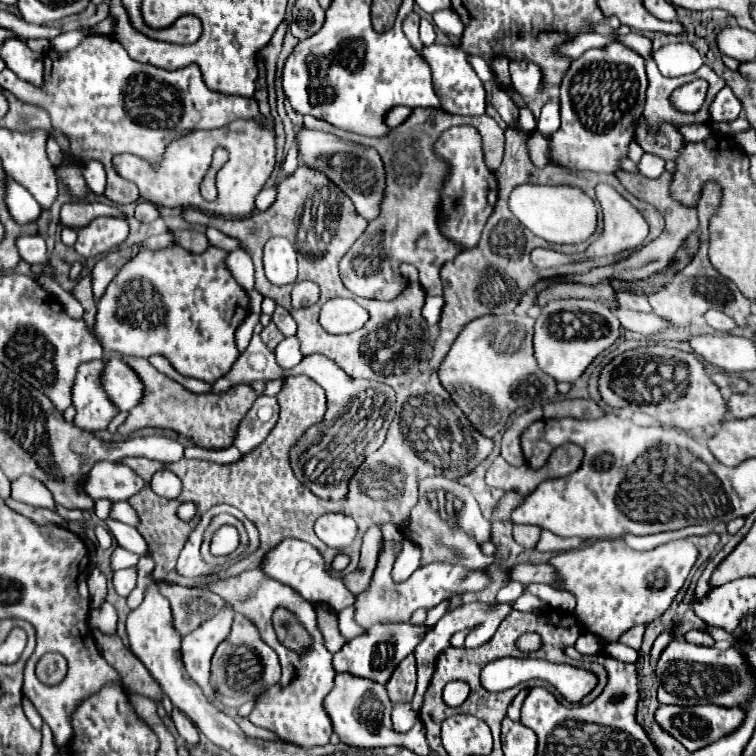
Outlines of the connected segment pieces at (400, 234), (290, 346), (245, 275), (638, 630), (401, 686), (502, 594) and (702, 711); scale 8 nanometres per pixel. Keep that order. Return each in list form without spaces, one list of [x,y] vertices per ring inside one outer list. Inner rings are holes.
[[[413,108],[409,118],[383,138],[369,138],[339,130],[315,116],[305,116],[303,126],[331,132],[343,140],[373,146],[379,150],[385,162],[387,190],[381,206],[381,216],[369,222],[365,234],[341,258],[339,270],[343,284],[357,296],[391,300],[407,286],[407,280],[403,280],[403,276],[399,274],[399,262],[409,262],[419,270],[419,282],[426,294],[442,296],[441,266],[461,254],[461,248],[453,246],[451,240],[445,240],[445,236],[441,236],[441,230],[437,228],[441,184],[449,174],[449,164],[439,162],[439,158],[433,156],[433,144],[437,142],[441,132],[447,130],[447,112],[437,108]]]
[[[295,336],[291,338],[285,338],[277,348],[275,348],[275,358],[277,358],[277,364],[285,370],[297,366],[301,362],[301,352],[299,352],[299,340]]]
[[[243,250],[231,252],[227,258],[227,266],[233,272],[235,280],[249,292],[253,290],[253,260],[249,258],[249,254],[245,254]]]
[[[635,626],[635,628],[631,628],[627,634],[623,634],[623,636],[619,638],[619,642],[627,644],[627,646],[631,646],[631,648],[635,648],[635,650],[639,650],[639,648],[641,648],[643,634],[645,634],[645,626]]]
[[[395,672],[391,676],[391,680],[387,682],[387,694],[393,704],[411,702],[411,698],[415,694],[415,686],[407,686],[407,682],[397,682],[397,672]]]
[[[511,581],[507,586],[499,590],[496,603],[513,603],[524,591],[524,586],[519,582]]]
[[[659,706],[655,712],[657,722],[661,728],[671,732],[689,752],[695,752],[703,746],[709,746],[721,736],[727,736],[729,732],[735,732],[741,726],[741,720],[745,720],[745,710],[743,708],[721,708],[721,706]]]

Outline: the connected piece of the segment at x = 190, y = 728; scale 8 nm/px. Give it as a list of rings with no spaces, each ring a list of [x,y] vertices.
[[[173,710],[171,720],[175,722],[175,726],[177,726],[179,734],[185,738],[185,742],[187,742],[189,746],[197,746],[197,742],[199,742],[199,732],[197,732],[197,728],[193,726],[193,722],[191,722],[185,714],[181,714],[179,710]]]

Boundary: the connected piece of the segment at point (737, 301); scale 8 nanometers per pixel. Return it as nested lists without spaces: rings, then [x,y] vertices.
[[[701,226],[701,248],[695,254],[693,262],[685,270],[681,270],[669,286],[665,286],[661,292],[649,296],[653,312],[659,316],[665,316],[675,326],[687,326],[687,324],[693,324],[695,320],[699,320],[707,310],[719,310],[719,312],[725,312],[727,316],[731,316],[739,326],[745,328],[747,316],[751,314],[751,302],[739,292],[739,288],[731,280],[723,278],[711,266],[707,248],[709,248],[709,232],[707,232],[707,226]]]

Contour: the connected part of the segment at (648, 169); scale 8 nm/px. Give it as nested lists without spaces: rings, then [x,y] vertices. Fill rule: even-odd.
[[[643,154],[640,162],[637,164],[639,173],[648,178],[657,178],[665,172],[665,160],[653,154]]]

